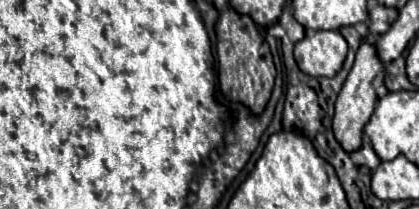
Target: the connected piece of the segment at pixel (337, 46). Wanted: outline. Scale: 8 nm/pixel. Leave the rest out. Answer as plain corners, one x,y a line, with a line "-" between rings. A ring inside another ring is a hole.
317,30
313,36
305,36
303,40
299,40
295,44
295,60
301,72
309,74
309,76
335,76
345,60
347,54
347,42
341,36
341,32
335,30

